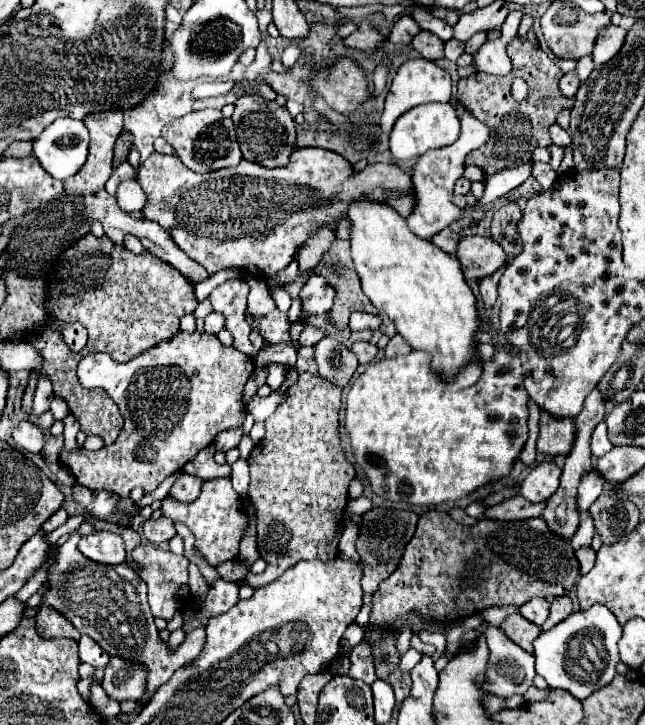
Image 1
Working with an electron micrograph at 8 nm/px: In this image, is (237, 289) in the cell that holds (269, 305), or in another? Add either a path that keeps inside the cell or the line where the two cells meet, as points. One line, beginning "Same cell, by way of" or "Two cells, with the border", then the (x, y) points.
Two cells, with the border (245, 278), (250, 287), (248, 295), (248, 315)

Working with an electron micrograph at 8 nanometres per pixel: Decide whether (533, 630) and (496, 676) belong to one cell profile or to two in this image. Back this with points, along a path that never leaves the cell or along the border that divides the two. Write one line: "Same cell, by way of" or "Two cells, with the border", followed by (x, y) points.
Two cells, with the border (500, 627), (513, 643), (519, 645), (527, 653), (533, 654)

